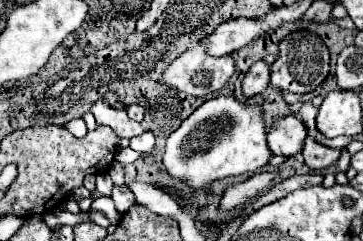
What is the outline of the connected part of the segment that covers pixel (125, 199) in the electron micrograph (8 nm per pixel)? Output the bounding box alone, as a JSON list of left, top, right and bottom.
[111,186,135,212]

